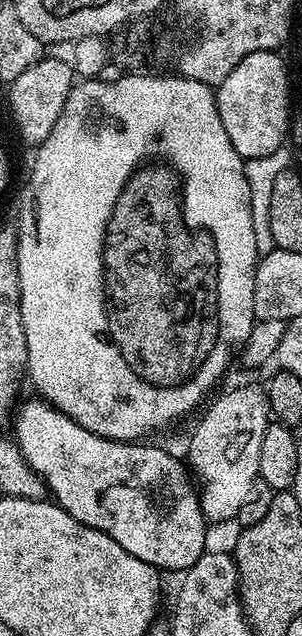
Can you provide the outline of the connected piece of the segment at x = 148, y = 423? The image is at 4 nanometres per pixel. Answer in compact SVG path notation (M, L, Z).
M177 74L171 76L122 76L119 80L107 78L82 78L74 85L68 94L68 102L64 102L64 110L60 110L60 118L56 118L56 126L52 126L52 134L44 138L42 144L37 145L34 156L34 165L30 168L30 196L34 199L35 220L28 213L22 212L18 216L16 231L18 233L18 273L20 274L20 310L24 322L24 334L28 342L26 355L26 372L28 380L34 383L39 397L59 408L69 420L74 420L84 426L92 434L103 436L109 440L123 442L138 442L143 438L150 438L153 432L169 426L173 420L186 416L202 399L206 392L214 388L214 383L226 372L230 363L235 363L236 357L246 345L246 339L252 334L256 323L254 318L254 272L258 268L260 259L256 250L256 233L252 231L252 194L248 190L246 166L240 154L236 154L236 146L228 142L228 134L224 131L224 122L220 122L218 102L215 89L208 87L204 82L196 82L192 78L184 78Z

